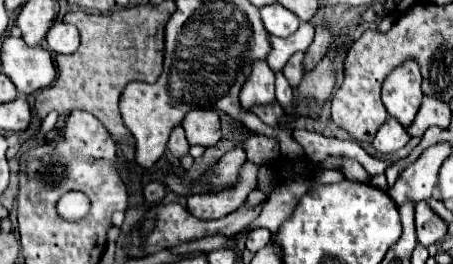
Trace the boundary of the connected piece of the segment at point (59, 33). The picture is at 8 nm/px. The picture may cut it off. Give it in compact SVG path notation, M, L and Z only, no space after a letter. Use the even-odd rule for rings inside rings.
M63 21L53 23L47 33L47 47L53 53L75 53L79 47L79 31L75 25L67 25Z

